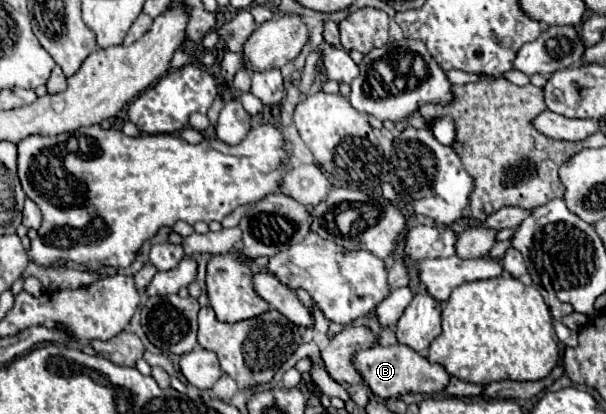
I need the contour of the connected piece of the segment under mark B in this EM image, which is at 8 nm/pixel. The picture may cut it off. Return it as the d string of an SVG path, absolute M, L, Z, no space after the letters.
M376 344L364 352L358 352L356 368L362 374L364 382L380 398L390 398L390 396L408 394L408 392L424 392L424 394L442 392L450 382L450 374L446 372L444 366L430 364L424 356L420 356L416 350L412 350L404 344L396 344L396 346Z

